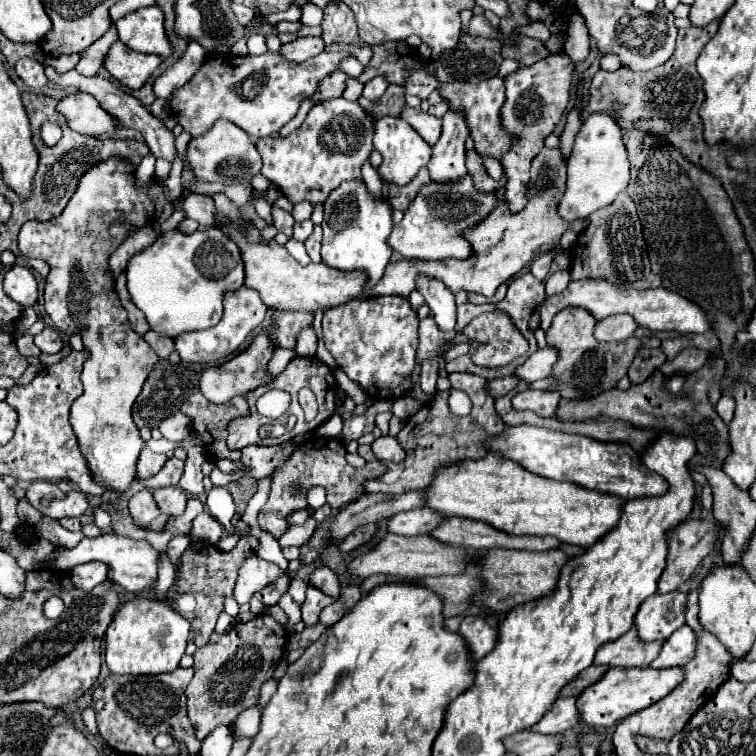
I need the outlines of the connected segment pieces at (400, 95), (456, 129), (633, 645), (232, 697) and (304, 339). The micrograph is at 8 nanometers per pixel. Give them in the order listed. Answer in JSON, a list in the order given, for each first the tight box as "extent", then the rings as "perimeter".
[{"extent":[359,85,405,117],"perimeter":[[[389,85],[387,91],[385,91],[385,97],[381,99],[379,105],[367,101],[367,99],[359,99],[359,105],[369,111],[373,109],[379,117],[383,117],[383,113],[389,113],[389,115],[399,115],[403,105],[405,105],[405,87],[403,85]]]},{"extent":[427,111,469,183],"perimeter":[[[447,111],[443,117],[441,139],[433,145],[433,157],[427,165],[435,183],[455,183],[467,175],[465,169],[465,139],[469,131],[461,113]]]},{"extent":[593,629,663,669],"perimeter":[[[631,629],[629,633],[621,635],[619,639],[605,643],[597,651],[593,665],[607,665],[607,667],[621,667],[621,669],[647,667],[653,661],[653,657],[657,657],[661,643],[663,641],[659,641],[659,643],[657,641],[655,643],[637,641],[635,629]]]},{"extent":[185,615,287,741],"perimeter":[[[257,615],[255,619],[233,627],[225,635],[213,633],[209,643],[195,651],[195,675],[185,689],[187,717],[201,741],[217,725],[231,725],[235,717],[257,705],[259,689],[271,679],[281,655],[285,653],[287,631],[271,615]]]},{"extent":[295,327,317,357],"perimeter":[[[305,327],[297,333],[297,341],[295,341],[295,351],[299,357],[313,357],[317,351],[317,335],[313,331],[313,327]]]}]

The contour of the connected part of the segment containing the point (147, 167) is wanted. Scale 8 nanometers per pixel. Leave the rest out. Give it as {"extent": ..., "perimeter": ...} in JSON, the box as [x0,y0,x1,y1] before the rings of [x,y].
{"extent":[137,153,155,185],"perimeter":[[[149,153],[149,155],[141,161],[141,165],[137,167],[137,183],[139,183],[139,185],[145,185],[145,183],[151,179],[153,173],[155,173],[155,155]]]}

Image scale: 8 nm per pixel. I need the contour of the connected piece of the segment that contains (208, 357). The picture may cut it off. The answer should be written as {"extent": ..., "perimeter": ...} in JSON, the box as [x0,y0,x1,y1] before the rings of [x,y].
{"extent":[175,287,267,363],"perimeter":[[[241,287],[237,293],[227,293],[225,295],[225,313],[221,321],[205,331],[191,331],[175,337],[175,347],[181,355],[183,361],[187,363],[215,363],[219,359],[229,359],[235,353],[239,353],[239,347],[245,343],[251,331],[255,331],[263,319],[265,319],[267,307],[263,305],[259,293],[255,289]]]}

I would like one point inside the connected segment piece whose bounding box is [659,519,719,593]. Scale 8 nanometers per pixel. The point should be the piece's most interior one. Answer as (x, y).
(691, 541)

